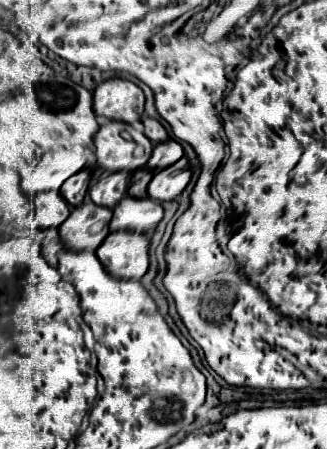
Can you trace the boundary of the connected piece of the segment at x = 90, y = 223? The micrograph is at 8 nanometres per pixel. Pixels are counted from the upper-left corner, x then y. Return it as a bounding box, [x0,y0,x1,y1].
[59,197,111,251]

